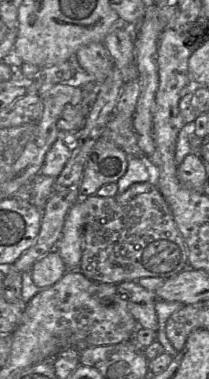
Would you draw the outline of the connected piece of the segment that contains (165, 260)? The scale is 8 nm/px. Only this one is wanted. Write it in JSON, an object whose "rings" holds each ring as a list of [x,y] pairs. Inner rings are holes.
{"rings":[[[139,182],[112,197],[94,194],[84,199],[82,257],[78,270],[95,282],[119,284],[145,277],[165,280],[189,267],[188,250],[175,223],[171,209],[156,184]]]}

